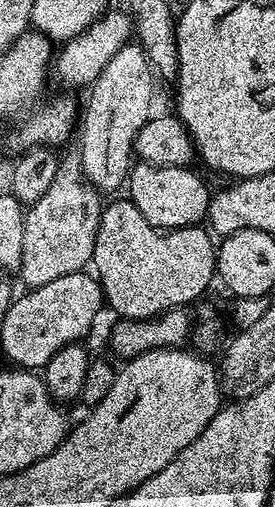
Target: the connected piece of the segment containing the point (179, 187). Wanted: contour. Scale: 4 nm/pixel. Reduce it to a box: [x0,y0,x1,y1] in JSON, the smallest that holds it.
[129,161,212,230]

